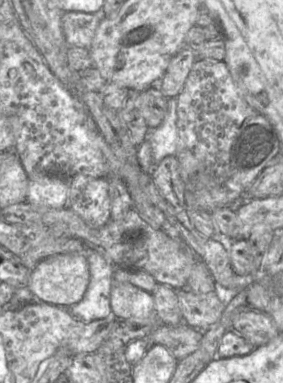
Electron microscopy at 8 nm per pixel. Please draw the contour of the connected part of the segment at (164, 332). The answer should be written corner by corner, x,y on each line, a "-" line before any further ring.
186,323
178,326
160,325
144,338
154,344
164,345
180,361
197,350
203,332

